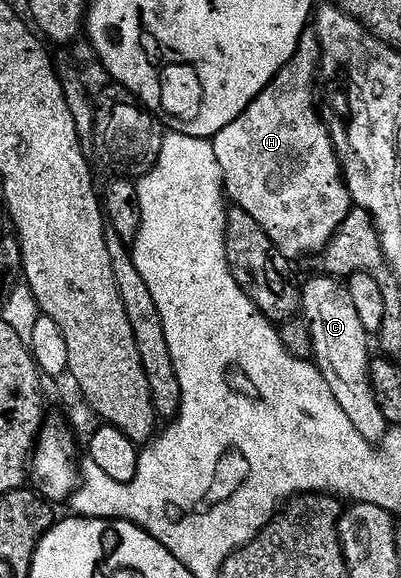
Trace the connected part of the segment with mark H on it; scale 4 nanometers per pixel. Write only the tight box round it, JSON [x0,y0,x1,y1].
[212,31,351,259]

